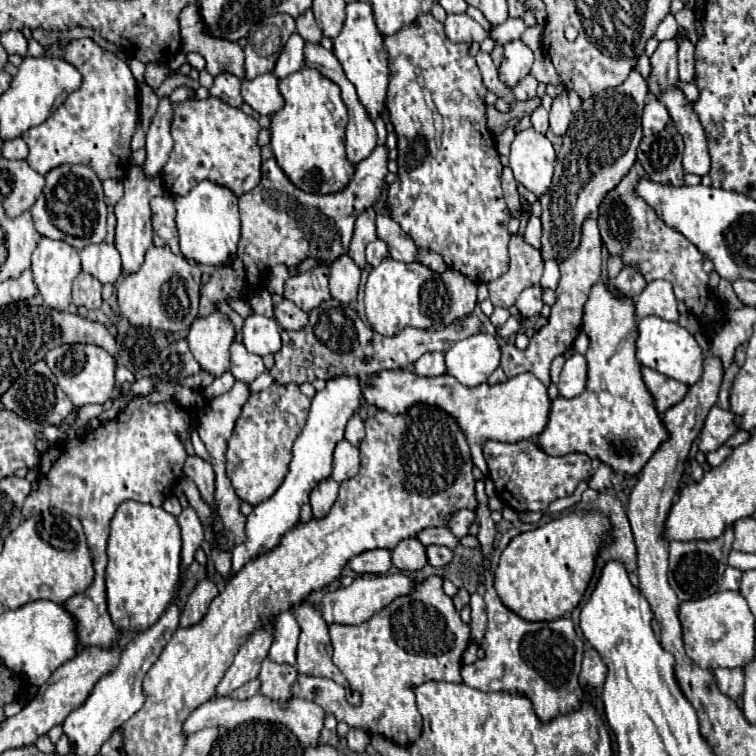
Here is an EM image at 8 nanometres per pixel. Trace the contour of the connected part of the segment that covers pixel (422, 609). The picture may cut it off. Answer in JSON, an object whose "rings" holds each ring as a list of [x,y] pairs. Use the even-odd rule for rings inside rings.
{"rings":[[[427,577],[421,583],[421,589],[413,593],[413,597],[397,597],[397,601],[381,609],[381,613],[375,613],[367,623],[329,625],[333,665],[347,677],[351,689],[357,689],[365,697],[365,703],[361,703],[359,707],[351,707],[345,701],[345,689],[337,685],[333,679],[305,675],[305,673],[297,675],[291,687],[291,695],[317,703],[319,707],[323,707],[325,713],[333,713],[337,721],[345,721],[349,727],[357,727],[367,733],[379,733],[401,747],[415,743],[423,733],[421,713],[417,711],[417,703],[415,703],[415,687],[423,685],[427,679],[461,683],[463,681],[461,679],[461,655],[465,647],[471,643],[471,625],[461,621],[459,611],[455,609],[451,597],[443,593],[441,583],[443,583],[441,577]]]}

